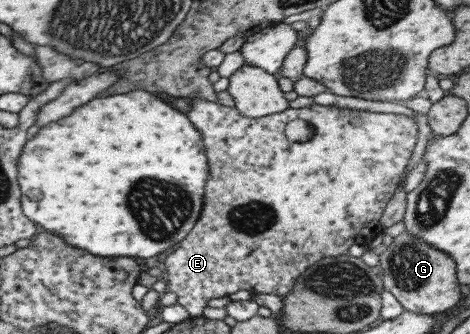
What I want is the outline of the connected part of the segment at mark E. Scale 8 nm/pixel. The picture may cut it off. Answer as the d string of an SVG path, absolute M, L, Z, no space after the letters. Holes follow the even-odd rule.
M190 98L190 122L202 132L206 154L208 154L208 164L210 164L210 178L206 182L206 200L204 200L204 210L202 210L198 222L190 230L189 236L178 244L174 252L168 254L164 259L166 273L165 280L167 291L174 292L177 296L177 303L186 308L192 317L202 317L202 310L207 308L208 301L212 298L222 298L229 296L240 290L248 290L254 294L276 294L284 297L290 293L296 284L296 278L302 274L309 266L330 256L342 256L348 253L348 249L354 244L368 246L379 233L383 233L382 226L379 225L382 212L388 200L394 196L398 190L400 182L404 180L404 172L410 162L410 157L414 152L414 147L418 138L418 126L415 121L405 115L374 113L358 111L348 108L337 108L334 106L320 106L314 104L307 108L288 108L283 112L278 112L263 118L247 118L238 113L236 108L221 106L216 102L208 102L204 98ZM293 120L304 120L312 128L316 128L316 134L308 142L290 142L286 138L286 125Z

